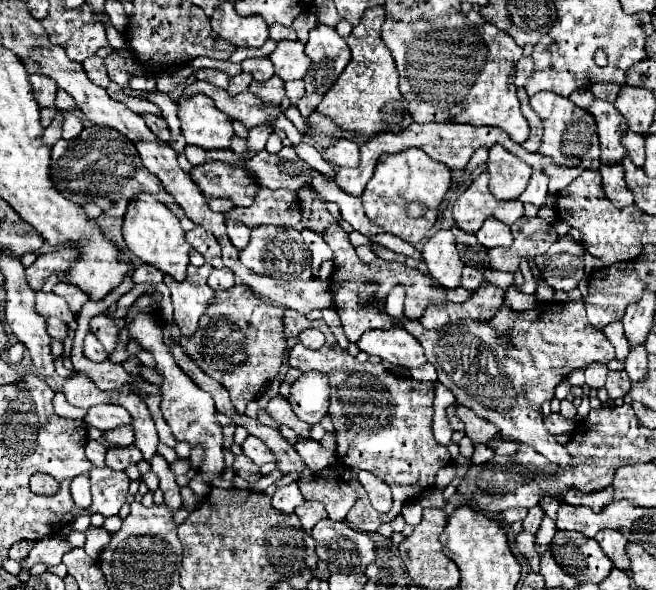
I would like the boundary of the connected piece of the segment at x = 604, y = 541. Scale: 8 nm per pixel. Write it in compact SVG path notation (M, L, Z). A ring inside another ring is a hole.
M606 530L606 532L598 532L594 538L596 538L596 542L600 544L600 548L604 550L604 554L612 560L612 564L616 568L620 568L620 570L628 570L630 568L630 560L626 558L626 552L624 552L624 546L628 542L624 538L624 534Z

